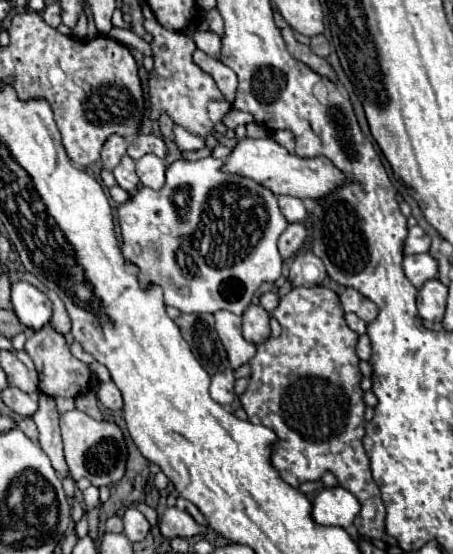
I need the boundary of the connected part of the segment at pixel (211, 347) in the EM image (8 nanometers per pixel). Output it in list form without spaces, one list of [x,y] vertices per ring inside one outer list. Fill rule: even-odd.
[[[179,314],[175,324],[181,328],[193,356],[207,374],[213,376],[229,366],[225,348],[213,326],[213,314]]]

